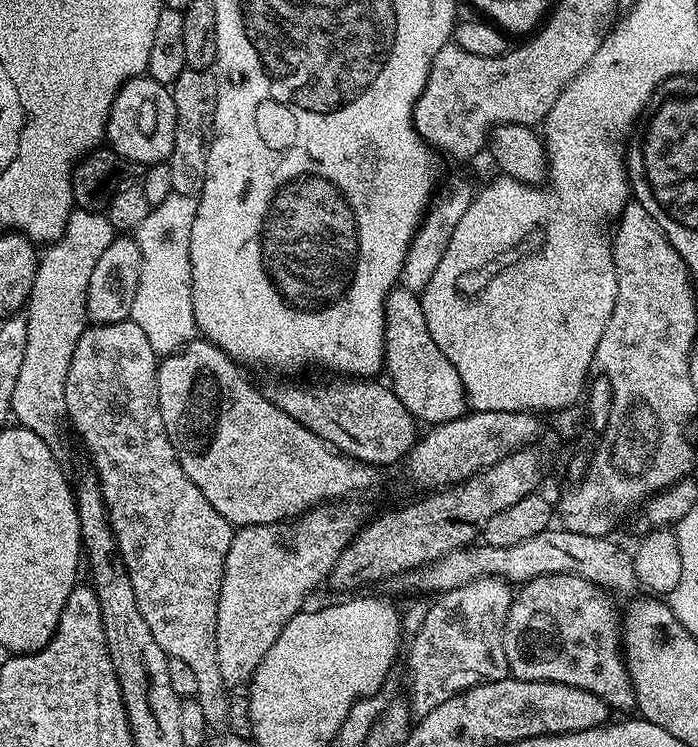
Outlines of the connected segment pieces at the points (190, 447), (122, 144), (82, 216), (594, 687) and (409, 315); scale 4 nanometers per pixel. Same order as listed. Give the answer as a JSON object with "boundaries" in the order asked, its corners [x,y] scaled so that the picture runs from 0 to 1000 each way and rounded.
{"boundaries":[[[[281,493],[269,519],[226,519],[226,525],[234,569],[238,570],[239,584],[249,597],[256,621],[292,616],[292,610],[309,600],[315,562],[321,562],[321,514],[309,509],[309,498],[298,498],[298,493]]],[[[208,99],[205,102],[193,102],[189,107],[182,107],[168,120],[160,146],[155,154],[152,187],[160,202],[170,206],[173,216],[183,217],[183,214],[191,214],[195,220],[206,220],[205,222],[236,218],[249,201],[251,178],[252,143],[249,142],[249,131],[242,114],[228,112],[225,107]]],[[[105,280],[95,308],[56,347],[44,399],[37,408],[39,458],[30,499],[16,534],[19,561],[66,590],[77,605],[89,589],[87,565],[92,565],[93,511],[112,452],[126,436],[123,390],[130,363],[146,339],[166,317],[166,309],[153,288],[145,284]]],[[[822,768],[772,771],[746,787],[722,834],[722,874],[732,909],[815,916],[857,929],[872,949],[910,949],[908,918],[891,871],[891,825],[870,803],[867,788]]],[[[569,383],[556,392],[550,406],[550,465],[553,467],[553,503],[556,498],[554,507],[559,510],[559,518],[576,538],[576,544],[582,544],[582,549],[587,549],[587,554],[595,557],[597,564],[607,566],[609,562],[609,569],[617,570],[645,565],[666,556],[672,539],[670,531],[665,527],[662,506],[656,495],[650,495],[639,474],[628,469],[622,452],[616,452],[616,442],[610,436],[610,426],[602,408],[602,396],[589,391],[586,386]]]]}

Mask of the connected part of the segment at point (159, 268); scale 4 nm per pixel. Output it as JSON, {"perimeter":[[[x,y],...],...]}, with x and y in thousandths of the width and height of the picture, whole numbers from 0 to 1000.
{"perimeter":[[[279,262],[254,266],[252,278],[241,276],[234,280],[235,300],[213,297],[192,311],[195,328],[203,340],[203,356],[186,427],[203,436],[203,447],[215,452],[215,463],[229,479],[258,470],[284,450],[272,356],[272,308],[281,290],[281,269]]]}

